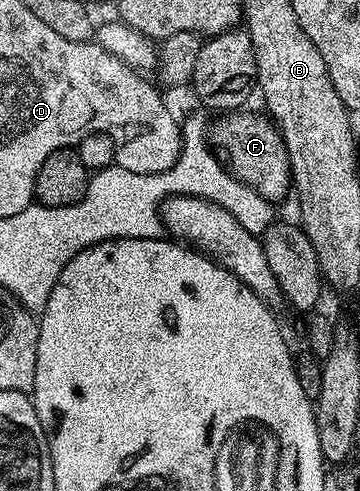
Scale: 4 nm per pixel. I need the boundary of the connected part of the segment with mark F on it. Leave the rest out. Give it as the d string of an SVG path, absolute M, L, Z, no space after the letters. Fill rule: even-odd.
M229 111L217 121L217 126L212 126L209 133L209 147L213 154L221 160L222 165L229 170L233 176L238 177L244 185L250 185L263 199L270 203L278 203L291 193L291 174L289 171L289 156L285 150L285 144L281 138L281 131L273 124L268 116L260 117L257 113L245 113L246 111Z

